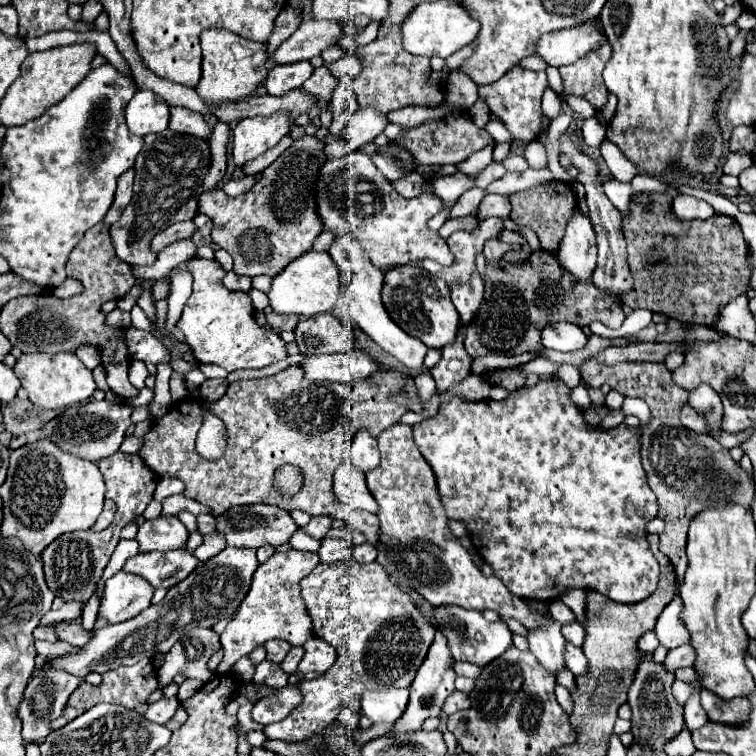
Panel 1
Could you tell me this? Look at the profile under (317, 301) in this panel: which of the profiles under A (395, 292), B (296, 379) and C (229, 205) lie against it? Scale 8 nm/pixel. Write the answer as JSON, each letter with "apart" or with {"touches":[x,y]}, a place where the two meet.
{"A":"apart","B":"apart","C":{"touches":[291,262]}}

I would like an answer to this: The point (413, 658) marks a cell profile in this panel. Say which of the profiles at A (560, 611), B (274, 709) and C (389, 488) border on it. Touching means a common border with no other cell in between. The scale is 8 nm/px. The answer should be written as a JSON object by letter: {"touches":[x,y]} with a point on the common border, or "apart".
{"A":"apart","B":{"touches":[292,710]},"C":{"touches":[387,571]}}

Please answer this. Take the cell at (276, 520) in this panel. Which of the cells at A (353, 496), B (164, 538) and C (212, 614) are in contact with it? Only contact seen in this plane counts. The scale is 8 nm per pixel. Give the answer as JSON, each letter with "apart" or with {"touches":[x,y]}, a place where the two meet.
{"A":"apart","B":"apart","C":{"touches":[241,547]}}

